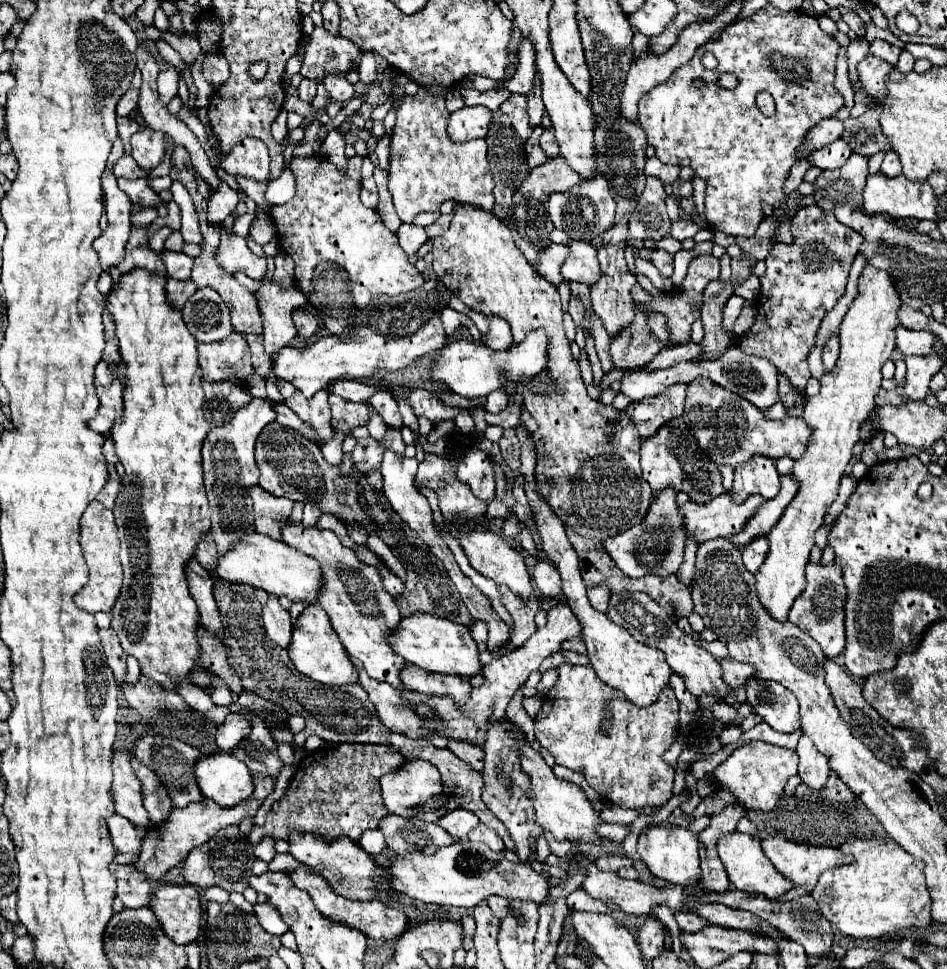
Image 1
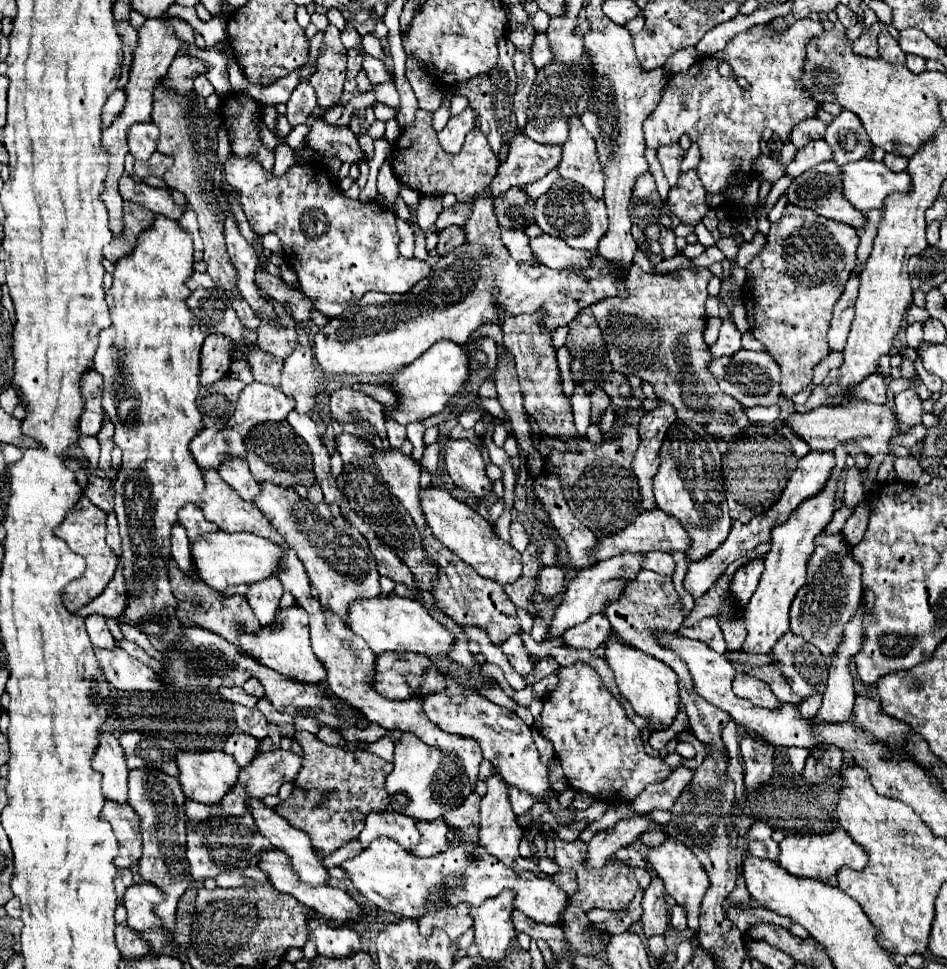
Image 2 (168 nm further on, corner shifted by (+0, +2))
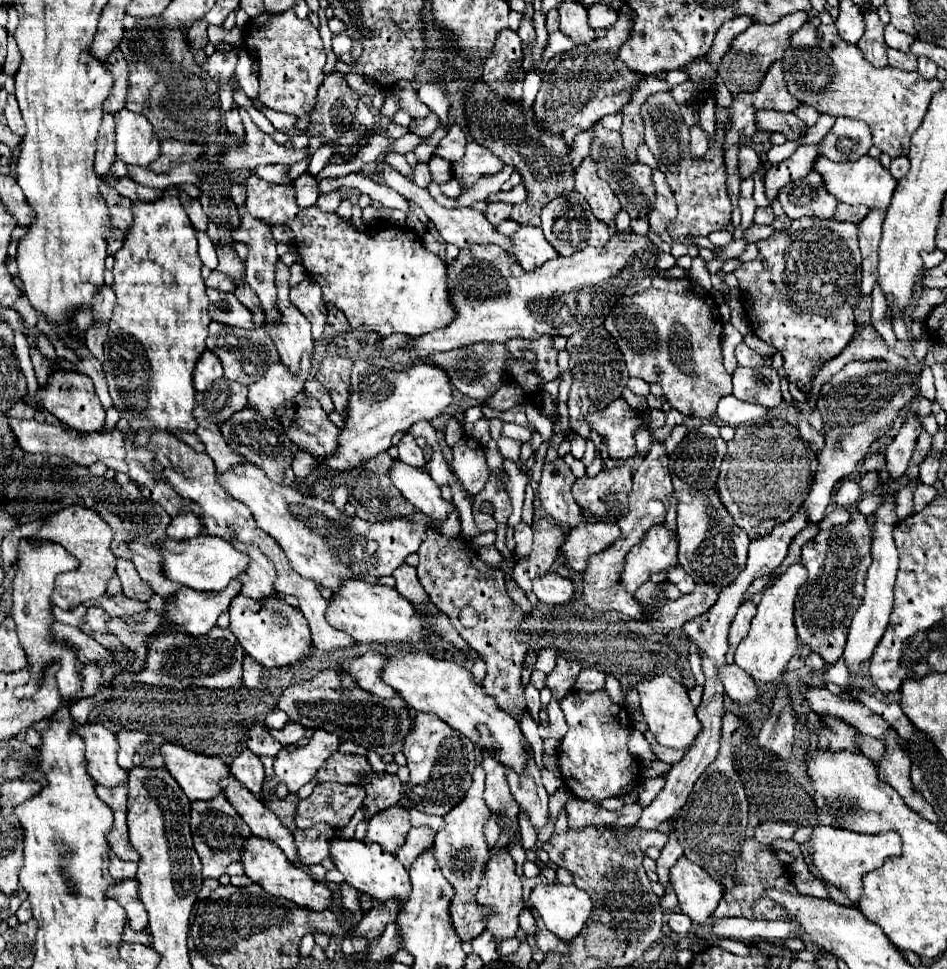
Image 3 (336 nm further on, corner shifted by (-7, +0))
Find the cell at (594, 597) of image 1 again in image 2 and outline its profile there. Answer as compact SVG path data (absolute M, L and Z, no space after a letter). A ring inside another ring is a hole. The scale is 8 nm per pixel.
M600 612L600 614L592 614L584 624L568 628L562 638L564 638L566 646L596 650L606 640L608 632L610 632L608 618Z

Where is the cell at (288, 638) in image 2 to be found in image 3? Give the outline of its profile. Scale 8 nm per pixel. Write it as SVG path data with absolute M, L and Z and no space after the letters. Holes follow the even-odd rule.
M239 594L231 600L229 616L231 616L229 630L233 632L233 636L239 640L243 650L265 668L295 664L307 660L311 654L313 642L311 642L307 620L297 608L289 606L283 598L275 596L265 600L253 600ZM257 606L261 606L261 610L257 610Z

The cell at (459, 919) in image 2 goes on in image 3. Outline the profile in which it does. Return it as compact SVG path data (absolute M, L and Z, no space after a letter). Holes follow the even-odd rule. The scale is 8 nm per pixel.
M479 730L481 738L475 746L475 772L473 772L473 784L467 790L465 798L445 816L445 826L435 834L435 858L439 858L443 876L451 882L451 886L455 888L455 898L451 902L451 920L453 926L459 934L459 938L463 942L471 942L475 936L479 936L485 926L487 926L487 908L479 908L477 904L477 890L479 890L479 882L483 878L483 870L489 862L489 846L483 834L483 826L485 822L491 818L491 810L487 808L485 800L483 800L483 790L485 790L485 770L481 766L483 762L483 752L485 750L499 750L499 746L495 744L495 740L491 738L491 734L487 734L487 730Z

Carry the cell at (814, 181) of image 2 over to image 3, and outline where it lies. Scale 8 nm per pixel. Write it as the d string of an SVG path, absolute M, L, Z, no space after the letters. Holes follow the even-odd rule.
M809 172L805 178L785 184L779 190L777 198L791 220L797 220L801 216L833 218L837 206L837 198L831 198L831 194L827 194L823 180L815 172Z

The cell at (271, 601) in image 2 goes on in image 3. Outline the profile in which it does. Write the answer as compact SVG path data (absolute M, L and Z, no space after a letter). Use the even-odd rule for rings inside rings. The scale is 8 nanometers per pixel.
M225 538L225 540L231 542L239 552L249 556L249 566L243 576L247 578L247 574L251 574L251 584L243 584L241 594L255 598L255 600L263 600L267 596L277 596L277 592L273 590L273 582L275 582L273 562L255 544L243 544L237 538Z

